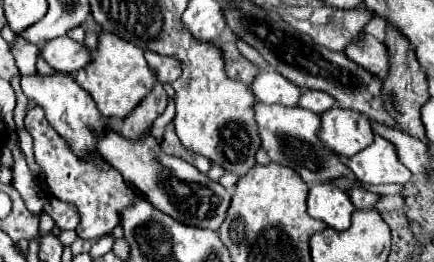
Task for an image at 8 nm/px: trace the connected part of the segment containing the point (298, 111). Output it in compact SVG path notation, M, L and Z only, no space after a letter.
M255 104L253 110L261 138L261 148L269 154L271 162L293 168L307 184L351 176L349 168L341 162L341 158L329 154L329 150L325 150L321 142L317 142L319 116L315 112L305 110L301 106L265 106L265 104Z

